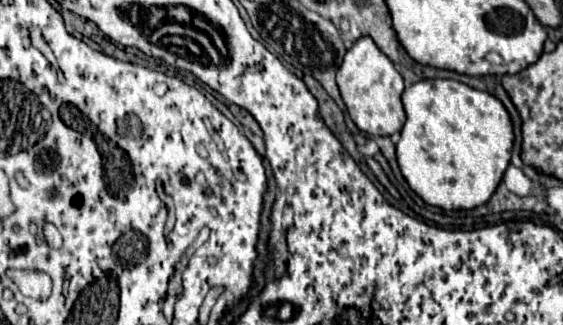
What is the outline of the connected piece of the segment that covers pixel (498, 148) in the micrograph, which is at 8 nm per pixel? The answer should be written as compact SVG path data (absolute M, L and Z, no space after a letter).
M420 80L402 94L406 124L396 144L396 158L410 188L430 206L472 210L490 200L510 164L514 128L504 104L456 80Z

